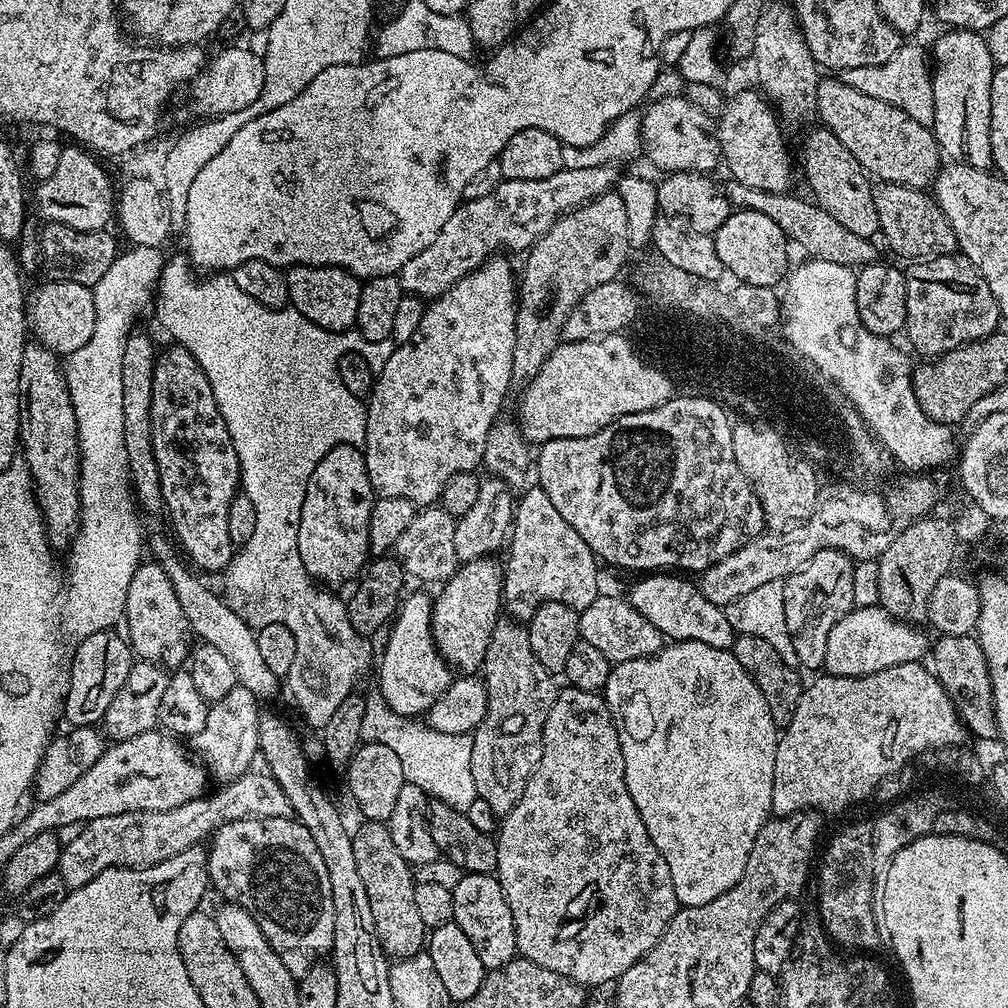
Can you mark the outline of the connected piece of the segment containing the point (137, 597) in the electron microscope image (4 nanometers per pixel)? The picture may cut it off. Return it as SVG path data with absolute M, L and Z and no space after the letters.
M143 561L136 568L127 590L123 617L128 630L126 638L141 661L160 665L165 670L176 670L189 659L194 640L188 619L174 592L172 580L156 561Z

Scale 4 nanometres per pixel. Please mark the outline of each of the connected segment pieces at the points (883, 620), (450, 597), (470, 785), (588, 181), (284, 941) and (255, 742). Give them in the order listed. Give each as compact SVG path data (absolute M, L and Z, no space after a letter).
M879 606L853 607L837 622L834 630L830 630L823 671L829 676L865 676L890 666L923 661L929 655L930 640L920 631L919 627L895 620L887 610Z
M491 555L463 561L437 592L440 593L435 593L432 601L432 637L437 650L457 673L479 673L484 667L494 626L502 619L504 564Z
M373 692L365 697L360 739L370 744L390 746L402 766L405 781L421 788L432 800L441 800L452 808L465 810L476 799L474 774L470 774L471 735L442 734L427 722L390 710L384 696Z
M616 164L586 166L586 170L564 167L558 174L550 174L550 178L503 179L496 189L491 190L490 194L461 202L454 210L454 214L450 214L446 226L442 226L442 230L438 230L438 238L434 238L434 242L430 242L430 246L426 246L426 250L414 254L414 258L410 258L410 262L406 262L406 266L400 268L398 277L402 292L418 296L421 301L431 302L436 297L446 294L446 290L450 290L450 286L454 286L454 282L466 278L466 274L483 266L493 256L503 252L513 254L512 252L521 251L520 253L523 253L525 250L531 249L536 240L545 236L550 230L550 226L554 226L554 222L560 217L572 211L573 208L581 208L583 204L588 204L591 200L597 200L599 196L605 196L607 192L613 191L622 176L621 170L618 169Z
M250 818L249 820L239 820L238 822L226 822L220 828L216 829L210 837L208 850L208 878L213 889L221 888L224 891L223 899L225 901L237 904L240 908L245 908L258 922L262 934L266 934L266 942L282 958L286 970L294 977L301 977L306 974L306 970L314 964L319 964L332 951L334 942L334 898L330 890L330 874L326 874L326 862L322 862L322 854L318 854L318 846L314 846L314 838L310 838L310 830L302 826L300 821L295 818Z
M237 686L226 694L226 698L211 701L206 714L206 726L191 737L190 744L195 755L206 765L207 771L220 782L236 780L243 772L253 767L252 759L257 759L260 750L258 722L262 711L261 701L250 690Z

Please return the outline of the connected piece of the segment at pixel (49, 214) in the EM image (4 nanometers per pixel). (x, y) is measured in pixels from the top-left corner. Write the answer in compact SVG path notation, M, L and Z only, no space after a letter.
M80 146L62 147L62 158L58 161L57 168L51 178L39 181L36 187L36 204L45 217L45 221L62 226L70 226L74 230L86 230L87 232L99 232L107 229L108 219L114 216L114 188L104 173L104 168L99 164L97 157L91 151Z

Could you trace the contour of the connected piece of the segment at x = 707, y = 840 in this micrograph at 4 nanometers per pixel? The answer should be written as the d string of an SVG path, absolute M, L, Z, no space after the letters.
M678 640L665 643L653 656L634 658L615 665L602 695L618 730L622 762L626 766L626 790L630 790L630 798L634 798L638 814L642 814L642 823L646 826L646 834L650 834L650 842L658 846L658 854L662 854L662 858L666 858L666 866L670 866L670 882L674 882L677 905L693 908L714 902L718 894L726 894L726 890L730 890L730 886L742 878L746 862L750 862L750 850L754 850L754 838L758 838L758 830L762 830L762 826L773 815L774 754L778 729L774 718L770 718L770 706L766 706L766 698L762 698L762 690L758 690L754 678L742 670L742 662L738 662L729 649L706 646L706 642Z

